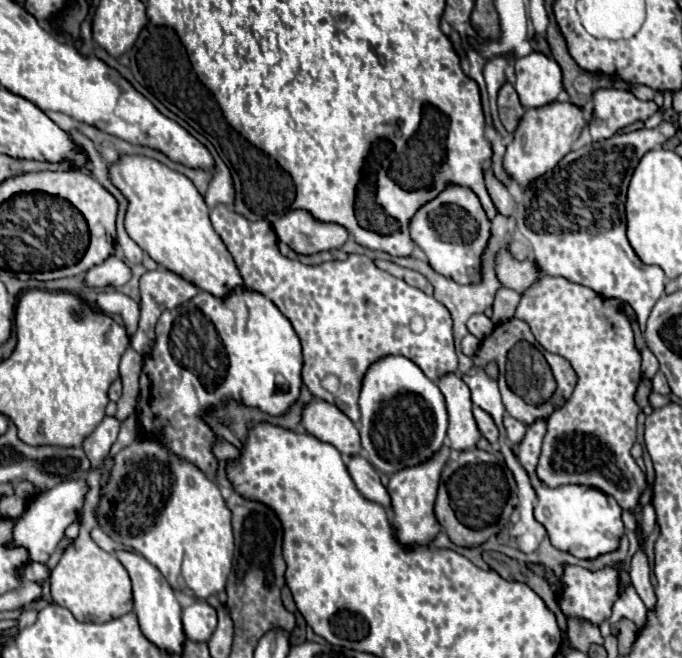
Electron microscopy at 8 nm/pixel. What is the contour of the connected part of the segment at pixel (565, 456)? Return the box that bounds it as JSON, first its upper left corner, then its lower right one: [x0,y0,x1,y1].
[516,276,656,610]

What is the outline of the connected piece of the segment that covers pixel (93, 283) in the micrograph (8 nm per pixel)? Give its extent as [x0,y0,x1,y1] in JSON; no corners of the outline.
[84,256,130,288]

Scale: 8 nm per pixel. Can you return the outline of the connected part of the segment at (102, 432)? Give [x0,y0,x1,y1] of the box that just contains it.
[84,416,120,468]

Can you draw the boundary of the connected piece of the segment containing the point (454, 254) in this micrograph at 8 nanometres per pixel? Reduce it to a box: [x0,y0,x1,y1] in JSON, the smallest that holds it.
[412,188,492,284]

